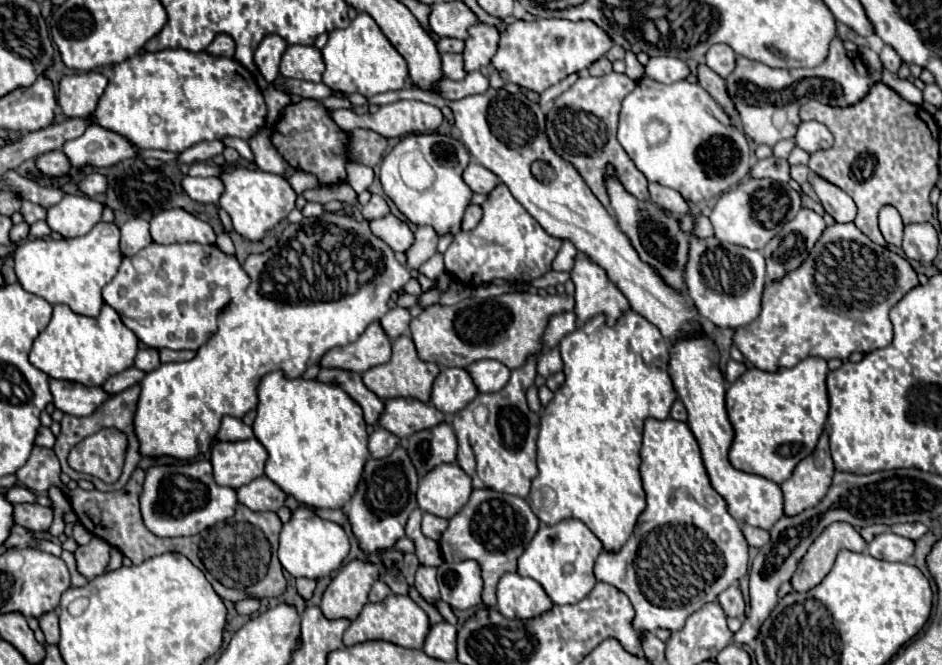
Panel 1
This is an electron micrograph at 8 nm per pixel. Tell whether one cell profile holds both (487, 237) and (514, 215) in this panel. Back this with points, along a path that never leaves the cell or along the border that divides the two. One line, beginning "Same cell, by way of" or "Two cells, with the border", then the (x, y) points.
Same cell, by way of (500, 224)

